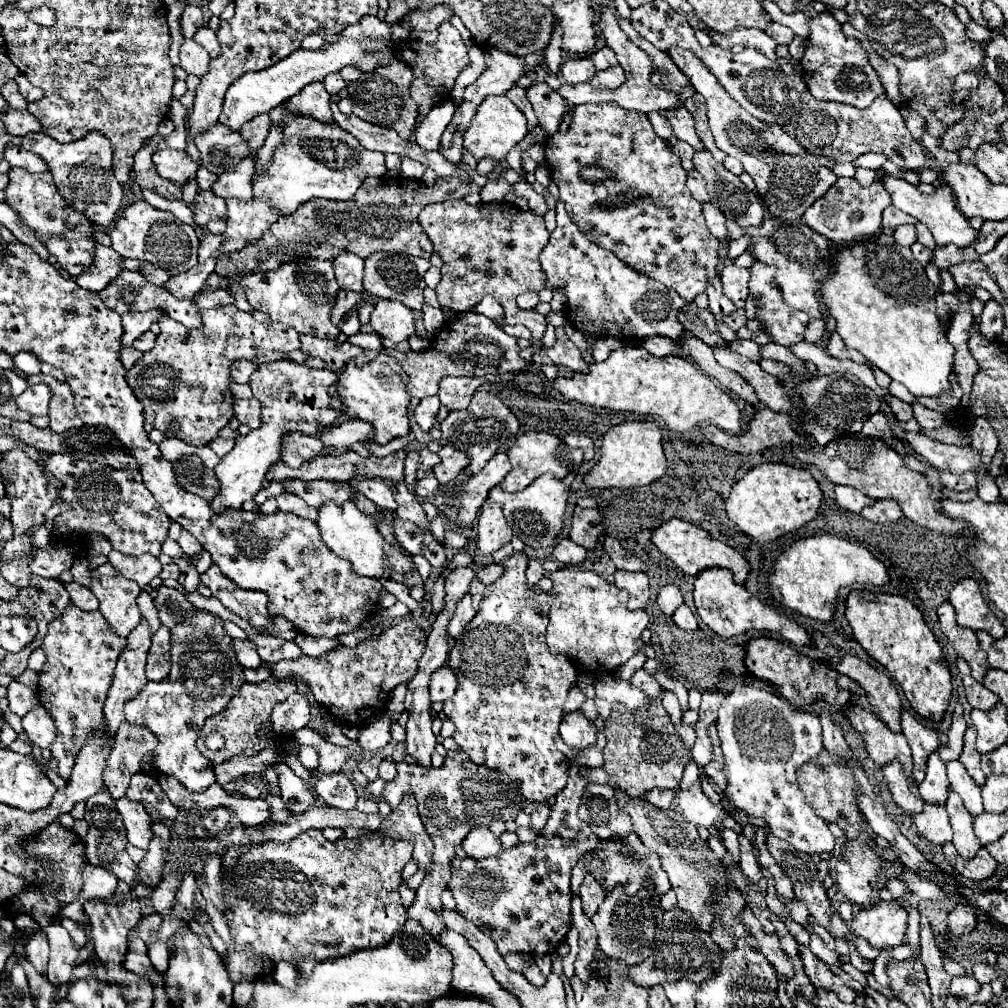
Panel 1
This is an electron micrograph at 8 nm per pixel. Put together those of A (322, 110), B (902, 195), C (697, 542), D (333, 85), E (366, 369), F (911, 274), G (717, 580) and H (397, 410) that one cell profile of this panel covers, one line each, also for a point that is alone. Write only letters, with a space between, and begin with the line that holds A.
A
B
C
D
E H
F
G

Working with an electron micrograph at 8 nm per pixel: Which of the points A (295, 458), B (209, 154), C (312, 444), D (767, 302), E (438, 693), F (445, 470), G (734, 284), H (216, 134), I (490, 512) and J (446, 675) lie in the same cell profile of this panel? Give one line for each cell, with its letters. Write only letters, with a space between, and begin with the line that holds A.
A C
B H
D
E J
F
G
I

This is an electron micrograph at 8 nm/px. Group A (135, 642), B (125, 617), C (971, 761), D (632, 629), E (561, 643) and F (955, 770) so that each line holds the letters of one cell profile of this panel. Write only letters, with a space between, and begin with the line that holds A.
A
B
C
D E
F

